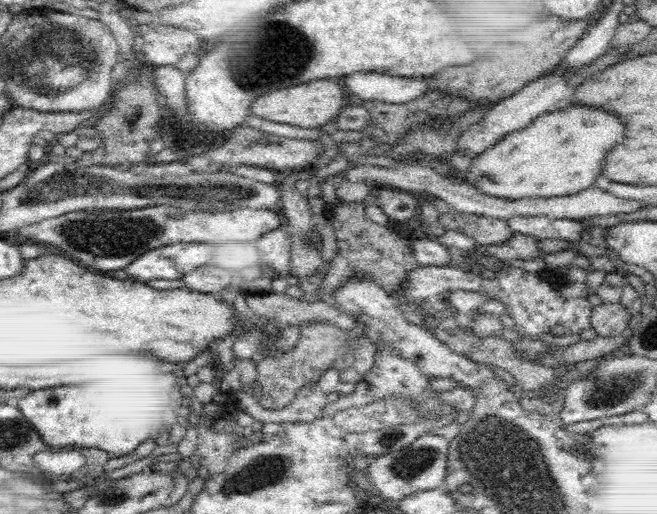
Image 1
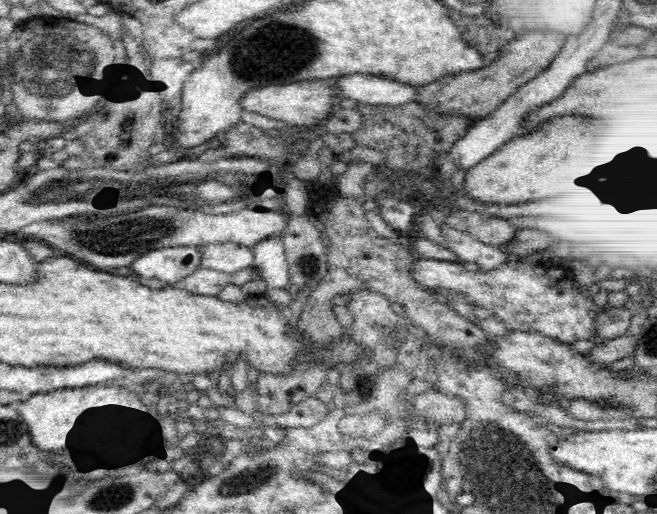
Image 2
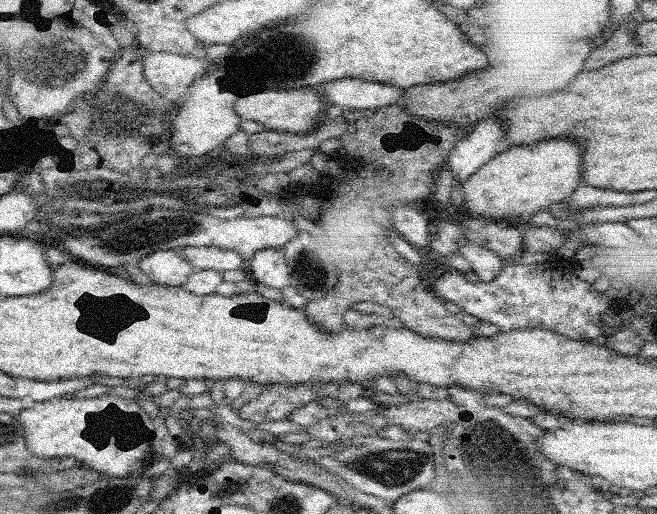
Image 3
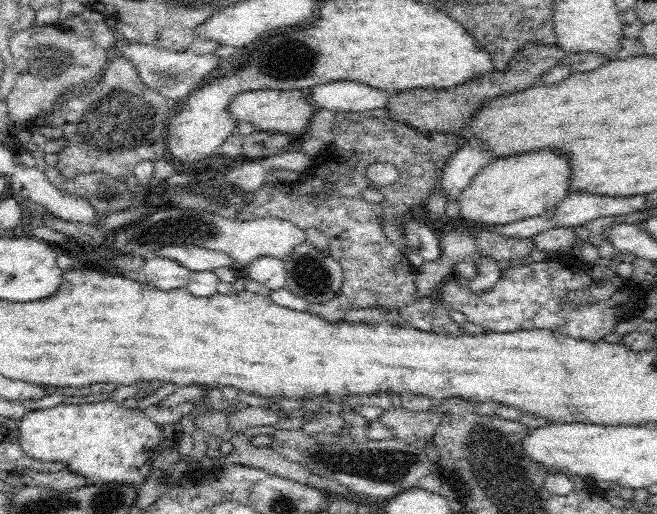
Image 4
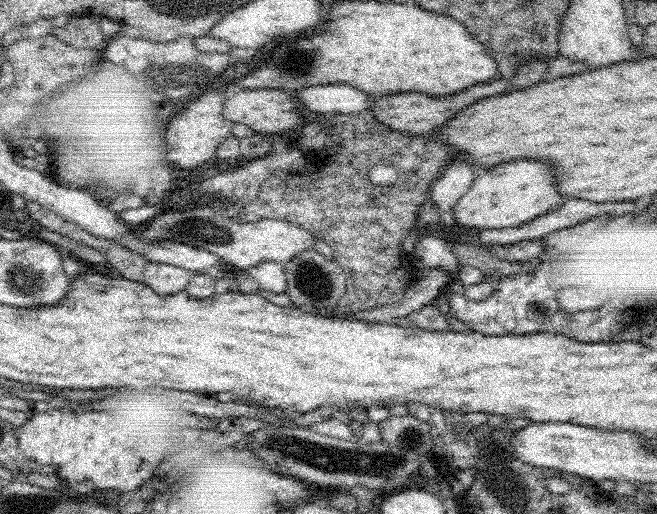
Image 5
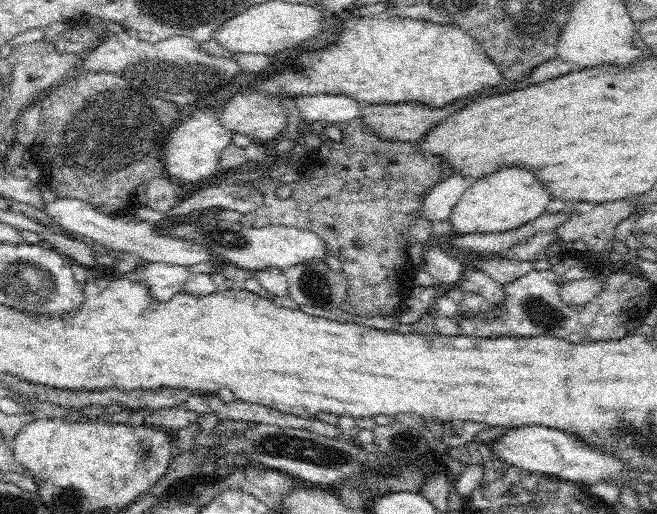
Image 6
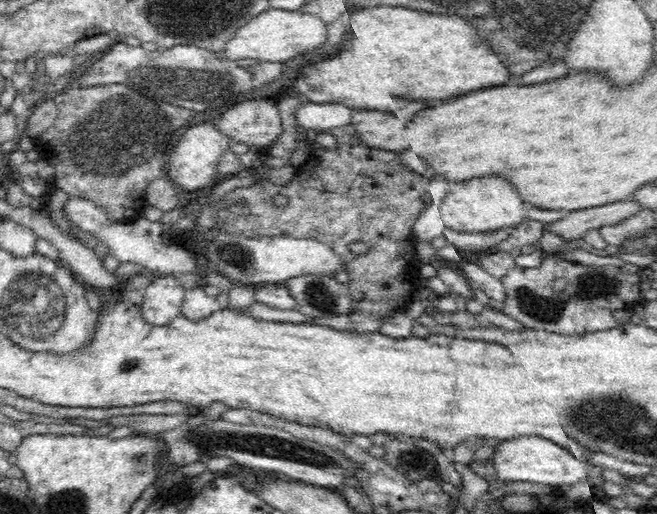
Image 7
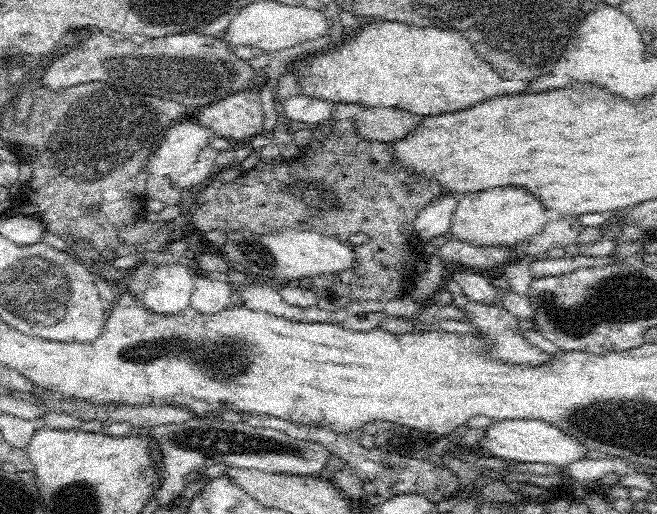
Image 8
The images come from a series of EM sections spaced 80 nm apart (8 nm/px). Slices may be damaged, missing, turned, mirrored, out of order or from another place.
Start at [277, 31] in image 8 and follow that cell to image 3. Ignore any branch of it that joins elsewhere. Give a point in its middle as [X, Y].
[223, 23]

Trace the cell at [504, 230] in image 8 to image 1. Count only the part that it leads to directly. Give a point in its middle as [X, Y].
[563, 152]

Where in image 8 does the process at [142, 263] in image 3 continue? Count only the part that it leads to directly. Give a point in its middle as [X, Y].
[171, 289]

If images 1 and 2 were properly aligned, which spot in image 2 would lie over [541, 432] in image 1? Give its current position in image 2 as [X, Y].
[541, 437]

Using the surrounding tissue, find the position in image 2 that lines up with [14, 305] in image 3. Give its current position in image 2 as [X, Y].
[15, 300]

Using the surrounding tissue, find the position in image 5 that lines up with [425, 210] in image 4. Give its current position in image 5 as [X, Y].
[425, 210]

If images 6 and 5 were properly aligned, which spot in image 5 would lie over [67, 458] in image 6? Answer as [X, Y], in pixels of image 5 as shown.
[72, 454]

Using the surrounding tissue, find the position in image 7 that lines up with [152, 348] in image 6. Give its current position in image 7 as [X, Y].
[151, 365]

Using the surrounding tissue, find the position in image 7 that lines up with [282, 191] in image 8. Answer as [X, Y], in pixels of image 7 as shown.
[280, 203]

